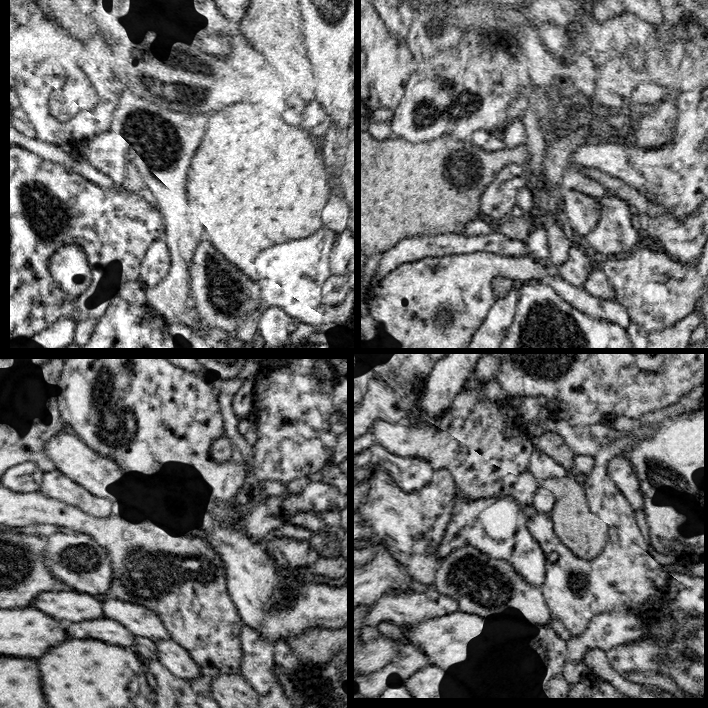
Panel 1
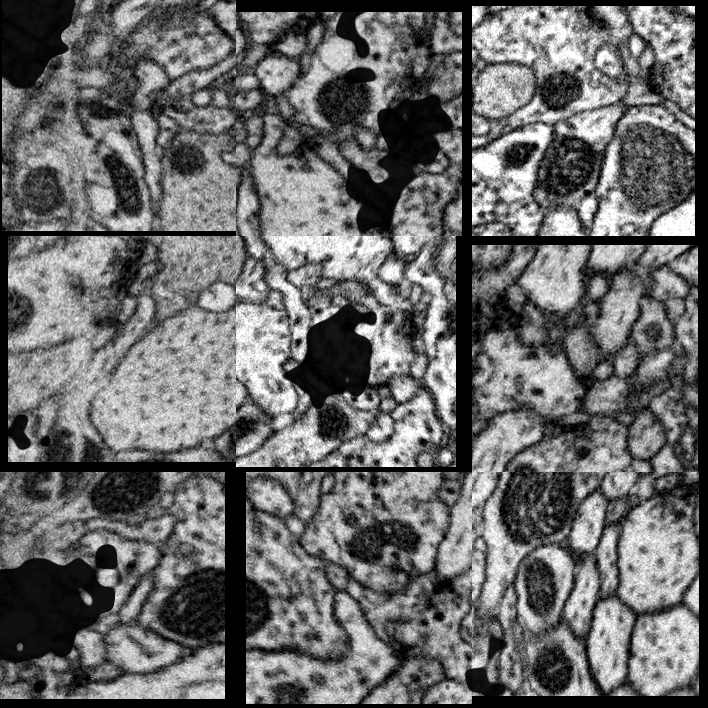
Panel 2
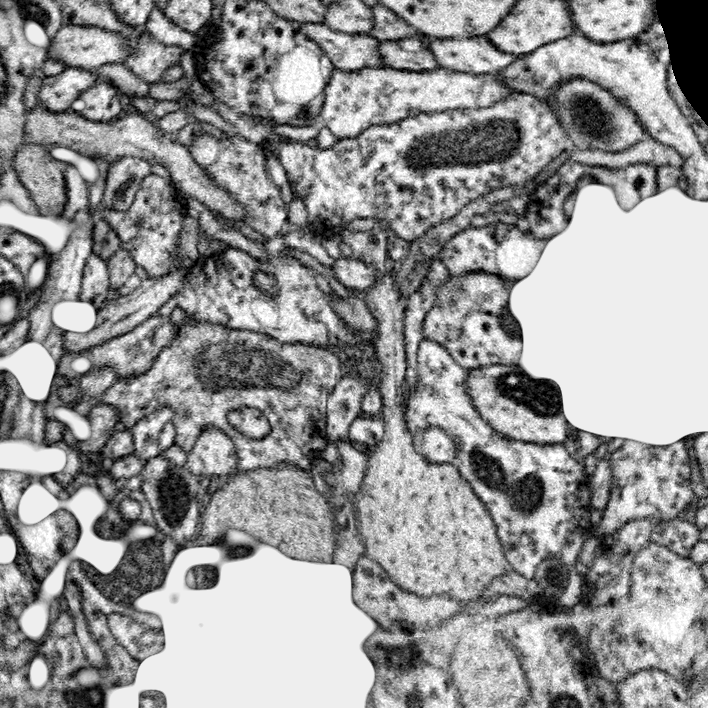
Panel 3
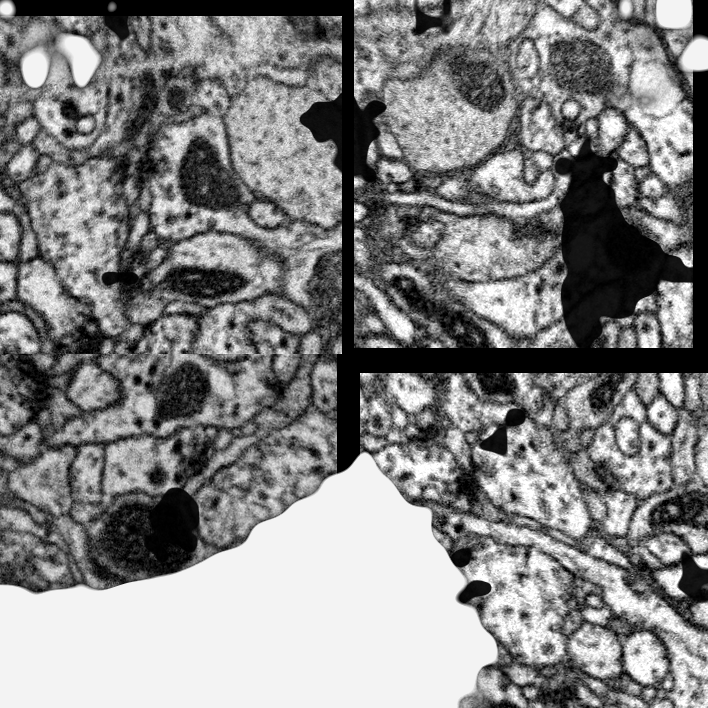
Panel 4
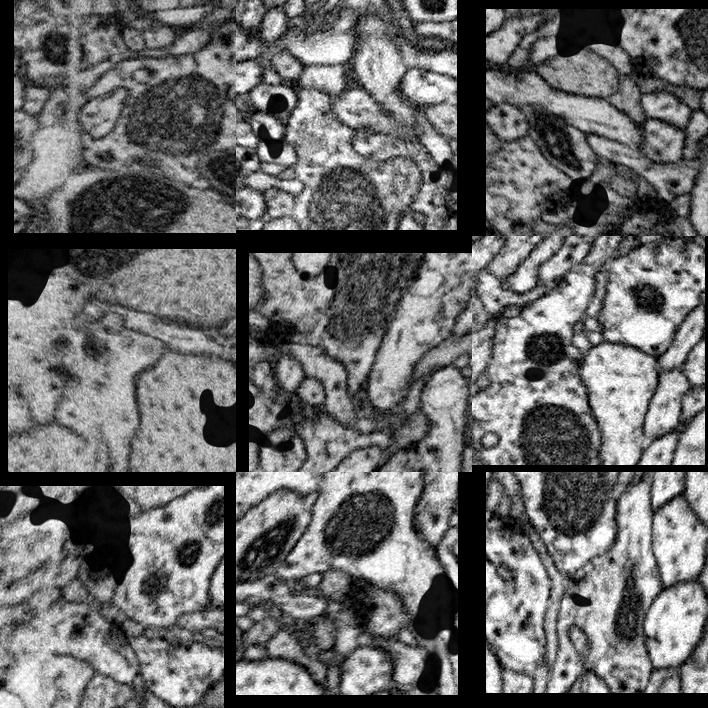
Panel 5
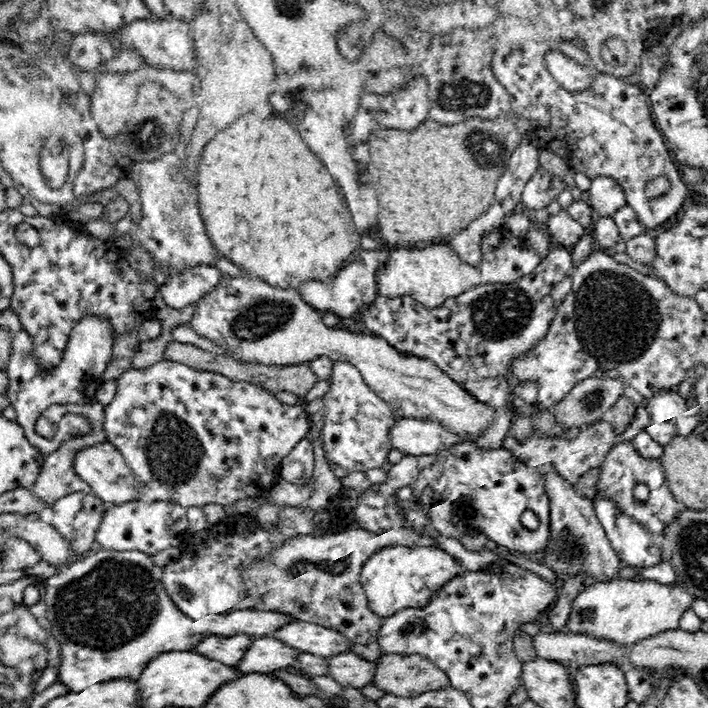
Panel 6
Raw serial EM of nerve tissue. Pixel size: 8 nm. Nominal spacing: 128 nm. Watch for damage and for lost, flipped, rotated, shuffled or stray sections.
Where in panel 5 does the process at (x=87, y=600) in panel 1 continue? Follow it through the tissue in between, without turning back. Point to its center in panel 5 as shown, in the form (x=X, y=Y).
(x=668, y=476)

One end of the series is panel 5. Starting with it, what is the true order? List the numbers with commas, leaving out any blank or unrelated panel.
5, 3, 4, 6, 1, 2

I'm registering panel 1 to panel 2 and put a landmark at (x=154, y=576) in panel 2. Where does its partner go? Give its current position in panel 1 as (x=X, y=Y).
(x=74, y=168)

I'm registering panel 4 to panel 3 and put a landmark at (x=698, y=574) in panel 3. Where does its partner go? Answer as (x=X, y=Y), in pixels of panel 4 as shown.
(x=31, y=115)

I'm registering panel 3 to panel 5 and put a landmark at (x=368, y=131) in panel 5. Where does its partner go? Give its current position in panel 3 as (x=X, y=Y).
(x=134, y=343)

